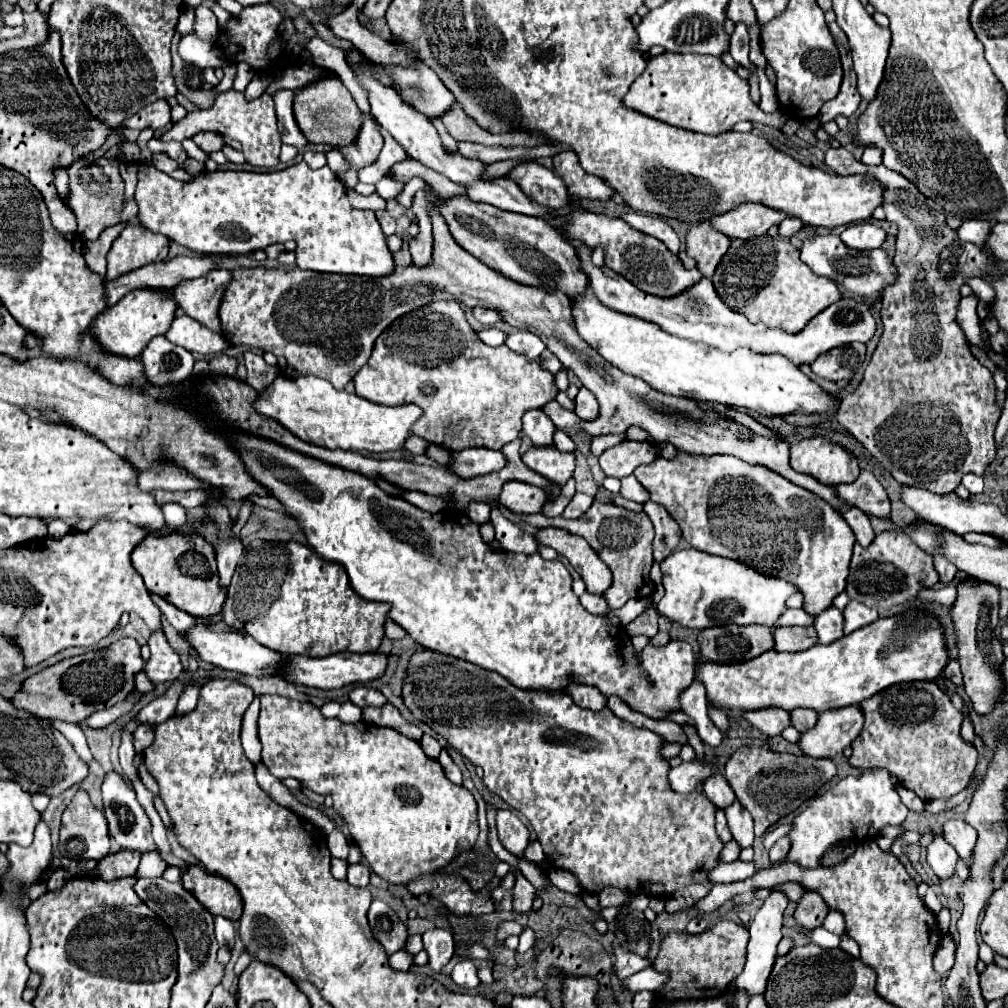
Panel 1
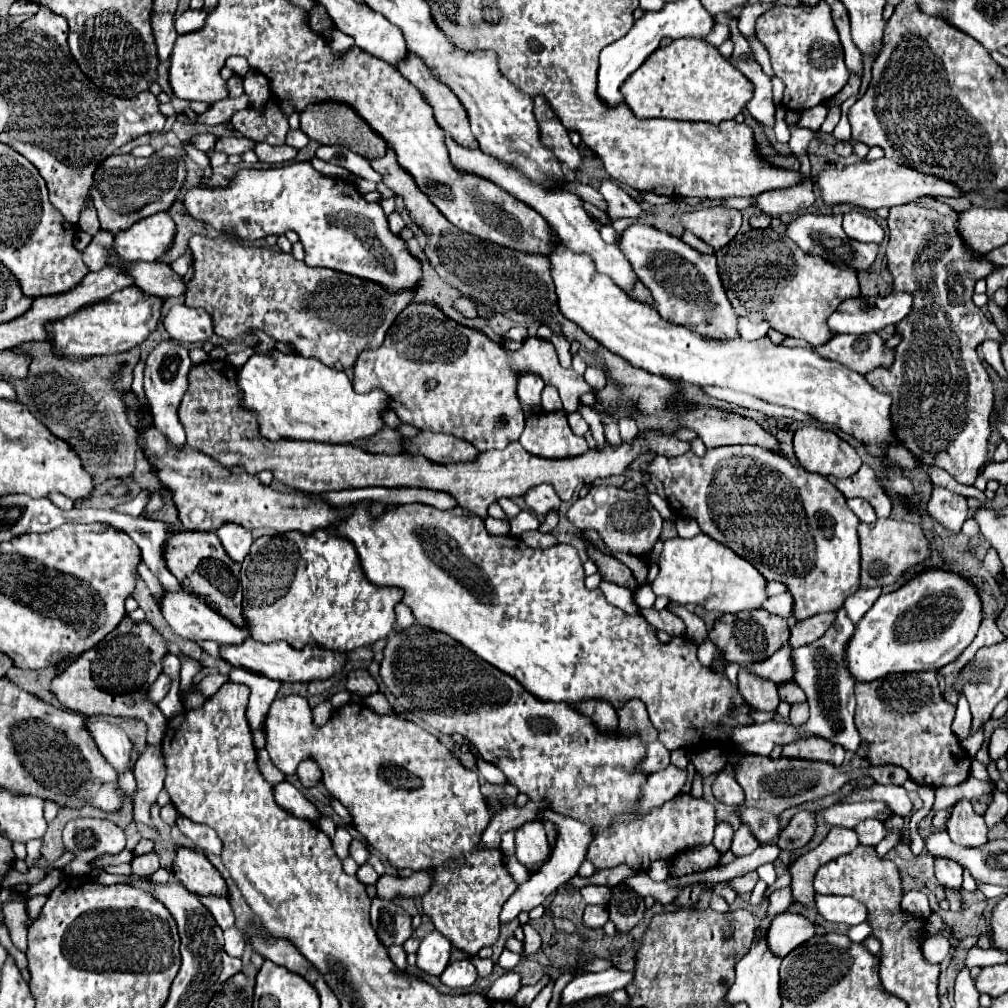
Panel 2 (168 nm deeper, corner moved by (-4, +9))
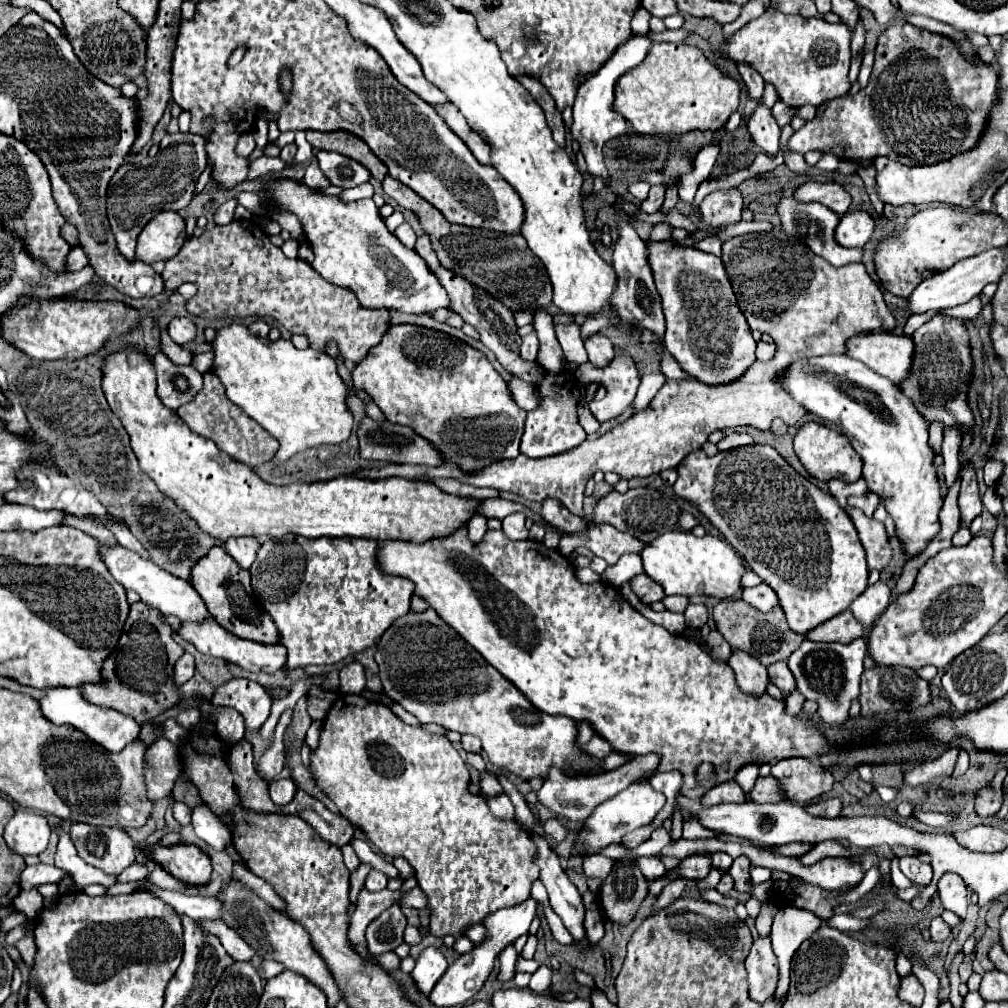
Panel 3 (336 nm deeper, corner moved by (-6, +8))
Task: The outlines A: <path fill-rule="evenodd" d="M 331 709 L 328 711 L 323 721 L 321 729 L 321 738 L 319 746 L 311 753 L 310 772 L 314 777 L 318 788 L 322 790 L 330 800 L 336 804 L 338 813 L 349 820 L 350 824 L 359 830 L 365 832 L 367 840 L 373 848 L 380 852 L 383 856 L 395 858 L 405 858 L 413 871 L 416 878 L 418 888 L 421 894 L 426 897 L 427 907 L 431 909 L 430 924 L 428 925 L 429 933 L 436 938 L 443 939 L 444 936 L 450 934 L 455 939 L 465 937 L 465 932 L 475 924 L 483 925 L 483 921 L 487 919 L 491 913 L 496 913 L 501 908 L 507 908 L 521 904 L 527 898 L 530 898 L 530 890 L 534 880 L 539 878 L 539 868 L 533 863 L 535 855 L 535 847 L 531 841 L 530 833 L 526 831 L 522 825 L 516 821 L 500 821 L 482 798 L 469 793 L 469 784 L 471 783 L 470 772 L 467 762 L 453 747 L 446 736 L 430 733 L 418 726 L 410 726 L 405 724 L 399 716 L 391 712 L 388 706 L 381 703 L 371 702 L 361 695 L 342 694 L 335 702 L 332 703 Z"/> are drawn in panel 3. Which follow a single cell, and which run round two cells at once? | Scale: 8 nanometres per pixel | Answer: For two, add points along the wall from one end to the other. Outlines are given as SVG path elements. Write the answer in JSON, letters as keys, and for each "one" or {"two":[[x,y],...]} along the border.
{"A":"one"}

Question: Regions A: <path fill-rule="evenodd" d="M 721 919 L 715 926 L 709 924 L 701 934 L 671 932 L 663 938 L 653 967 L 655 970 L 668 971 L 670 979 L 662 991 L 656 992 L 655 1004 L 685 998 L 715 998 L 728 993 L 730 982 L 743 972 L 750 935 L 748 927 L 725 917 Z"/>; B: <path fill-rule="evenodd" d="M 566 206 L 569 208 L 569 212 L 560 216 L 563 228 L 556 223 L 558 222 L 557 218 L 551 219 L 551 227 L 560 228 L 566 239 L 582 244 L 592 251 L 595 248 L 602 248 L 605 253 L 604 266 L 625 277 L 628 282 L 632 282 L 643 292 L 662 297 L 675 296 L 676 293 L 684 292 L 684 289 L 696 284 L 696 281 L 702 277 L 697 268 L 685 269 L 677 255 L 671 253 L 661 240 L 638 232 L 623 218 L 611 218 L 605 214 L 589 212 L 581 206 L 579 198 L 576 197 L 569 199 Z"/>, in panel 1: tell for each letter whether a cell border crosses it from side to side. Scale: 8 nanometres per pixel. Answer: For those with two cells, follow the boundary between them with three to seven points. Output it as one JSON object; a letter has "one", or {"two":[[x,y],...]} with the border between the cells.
{"A":"one","B":"one"}

